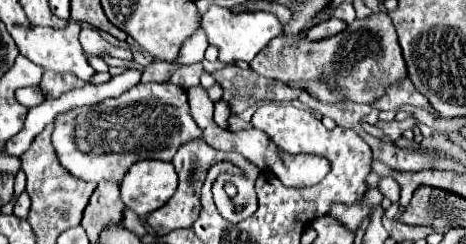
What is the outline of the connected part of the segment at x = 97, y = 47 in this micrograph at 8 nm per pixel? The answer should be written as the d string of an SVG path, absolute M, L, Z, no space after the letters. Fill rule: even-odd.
M83 26L79 34L79 41L82 46L82 49L99 57L101 53L109 53L113 57L119 57L119 59L125 59L125 61L133 61L133 53L131 49L119 49L119 47L113 47L109 45L107 41L101 39L99 31L91 26Z

